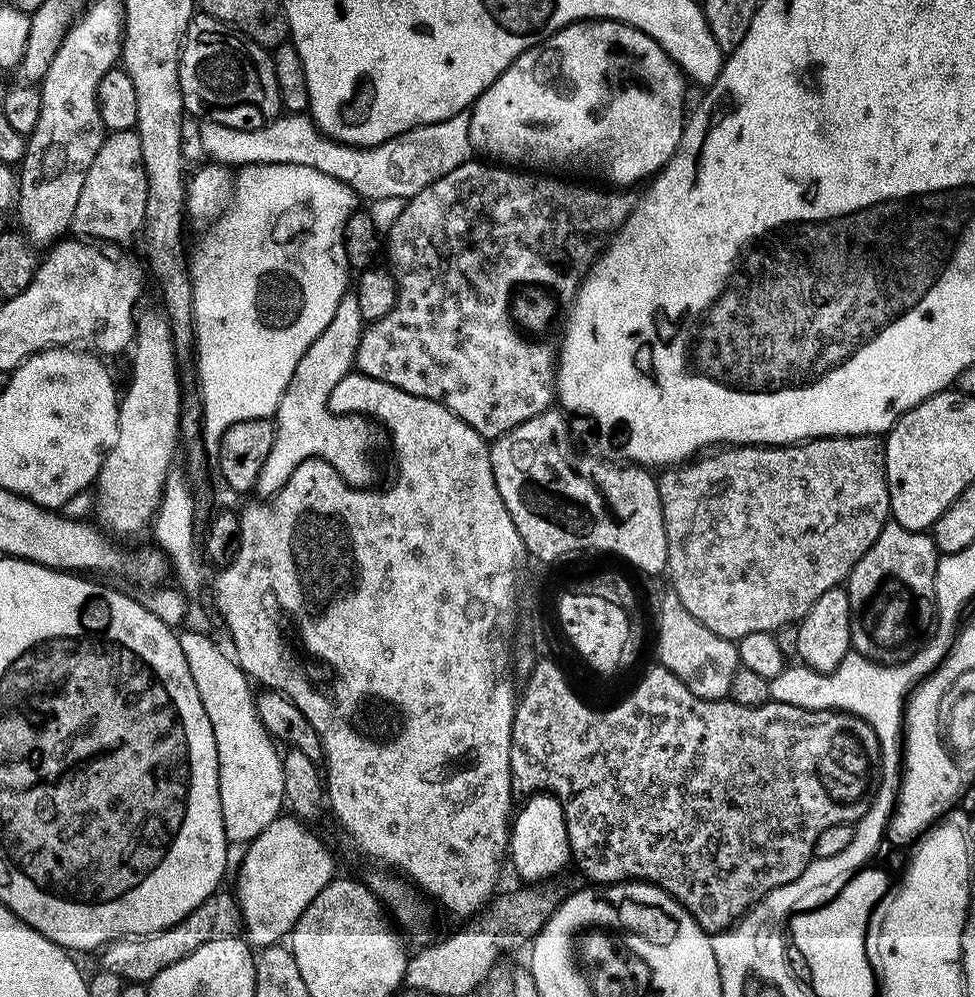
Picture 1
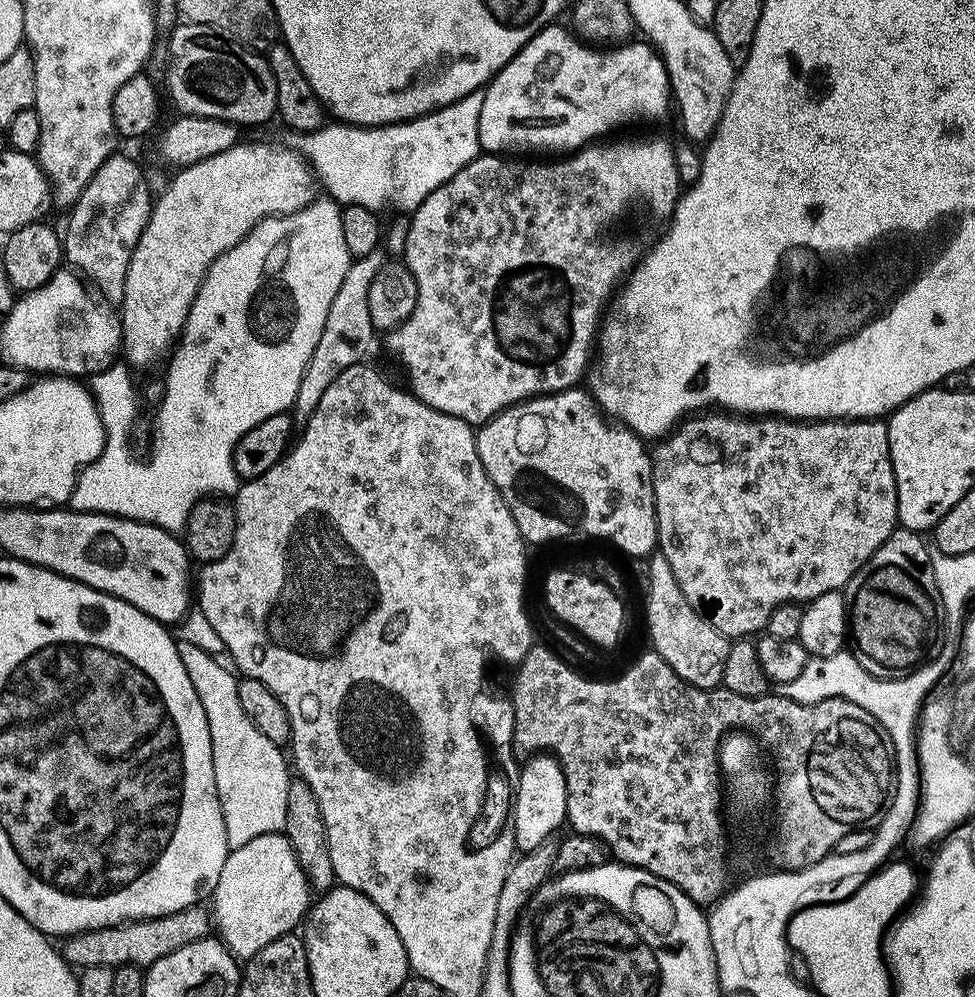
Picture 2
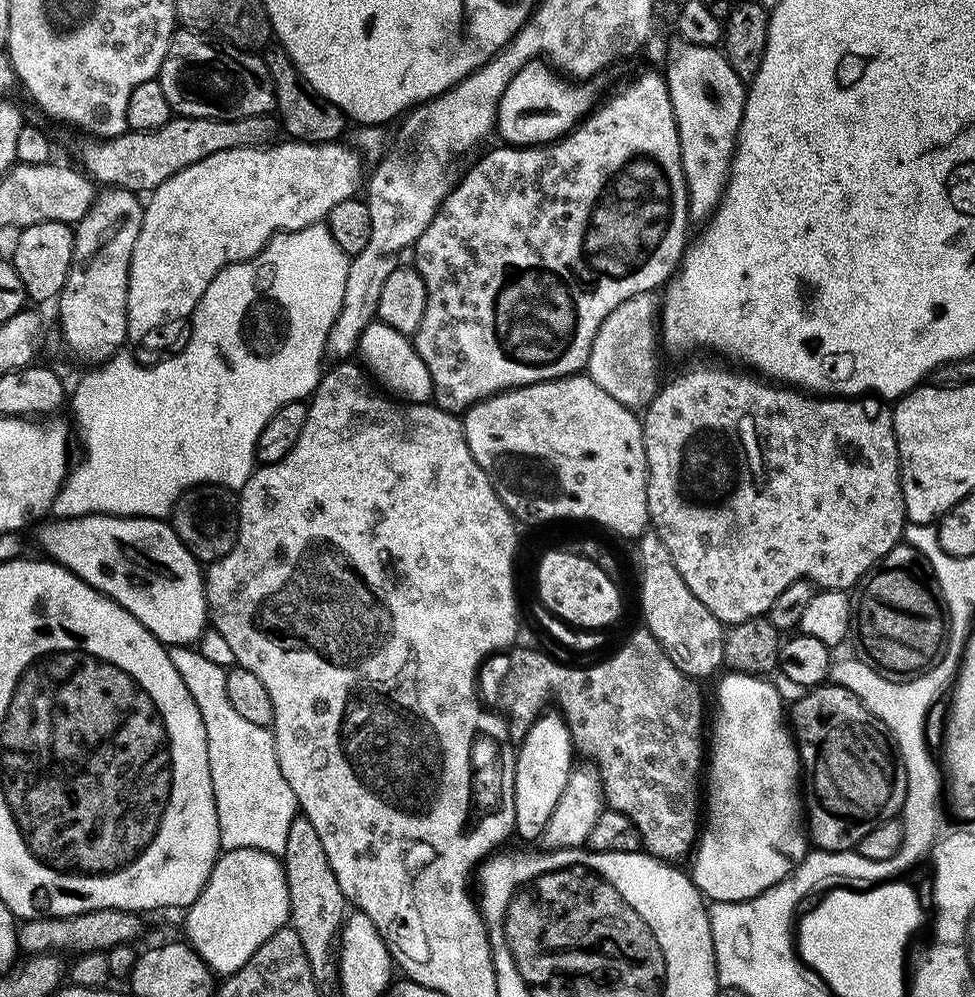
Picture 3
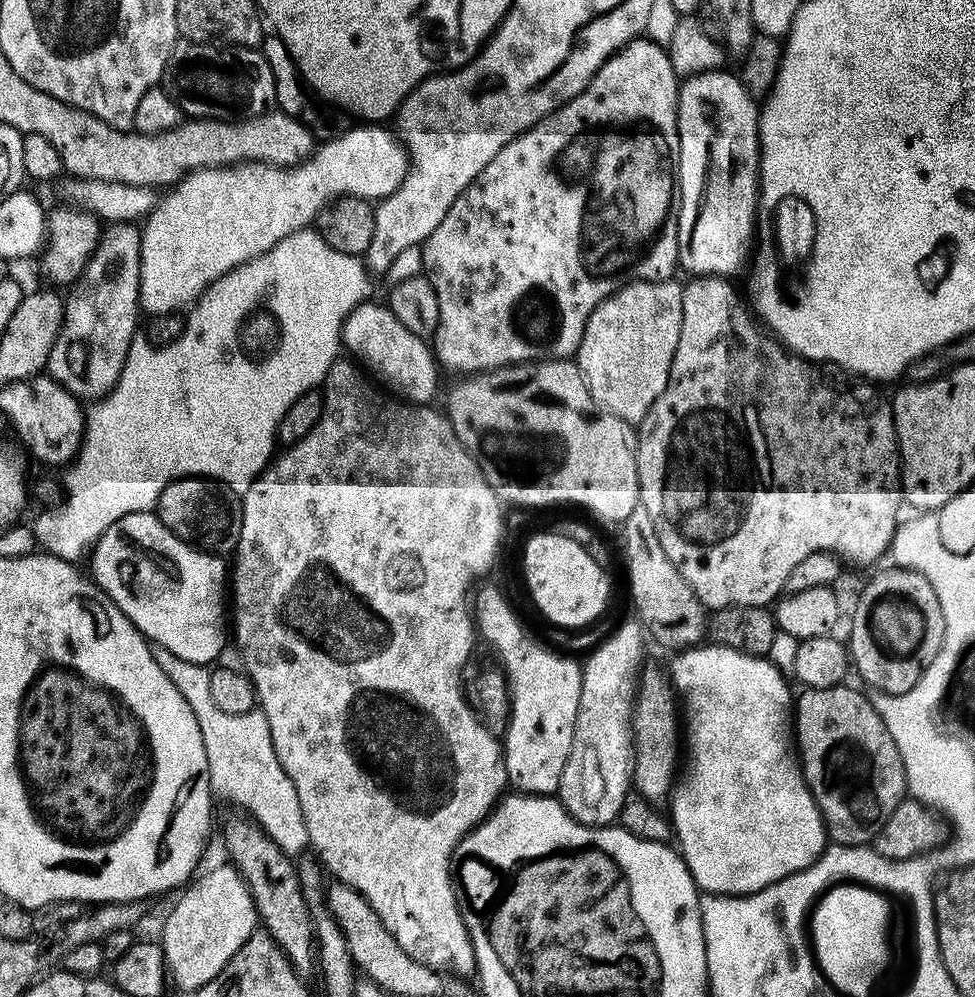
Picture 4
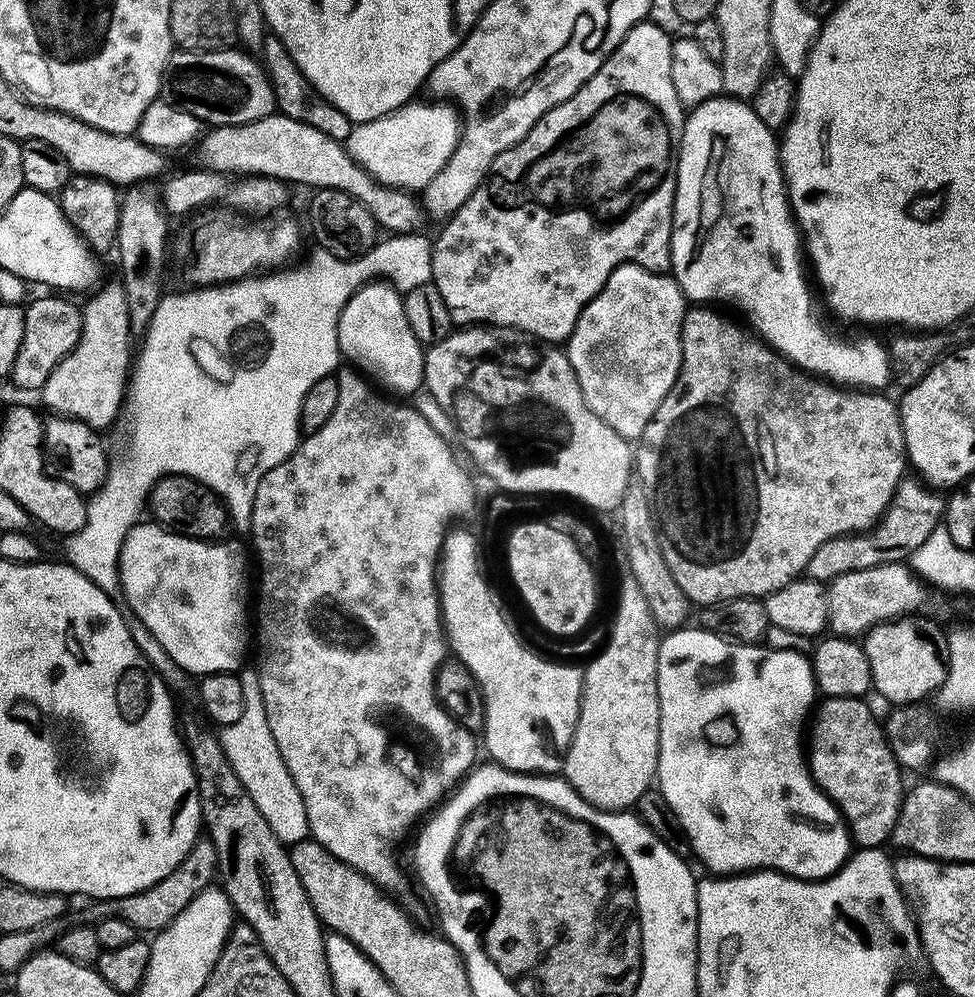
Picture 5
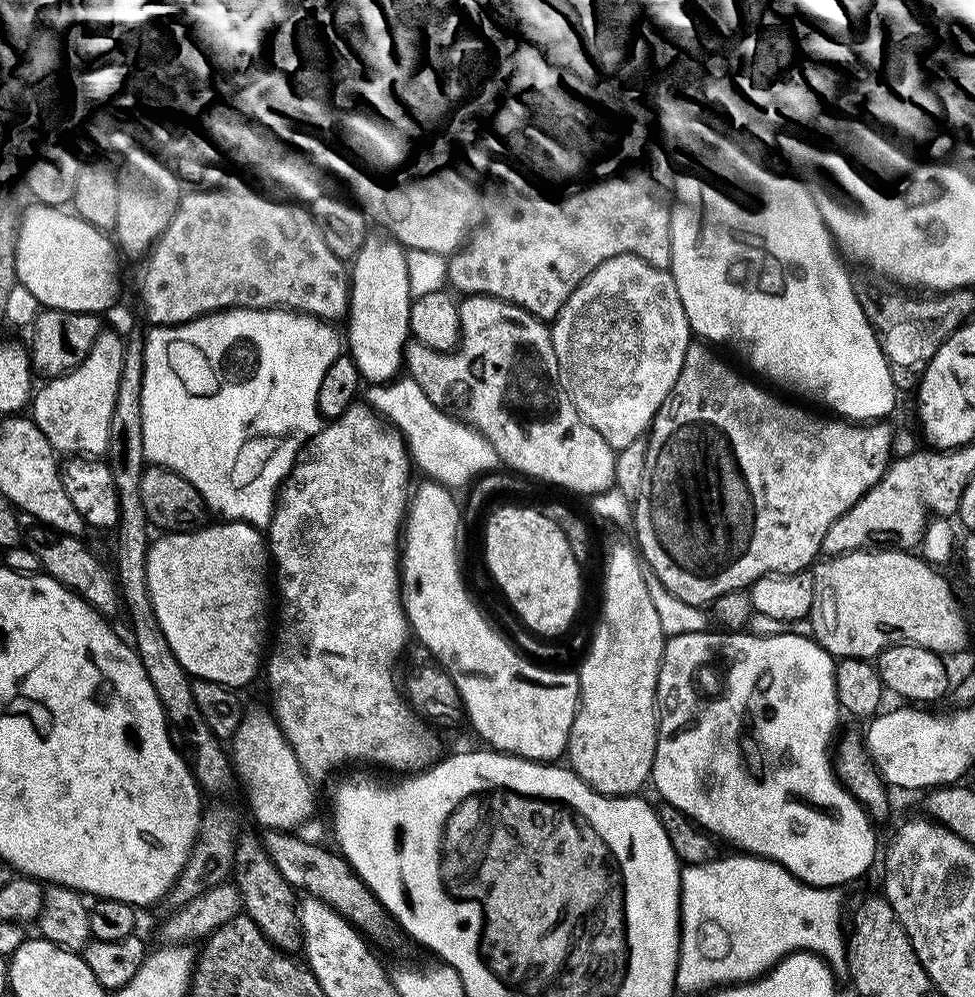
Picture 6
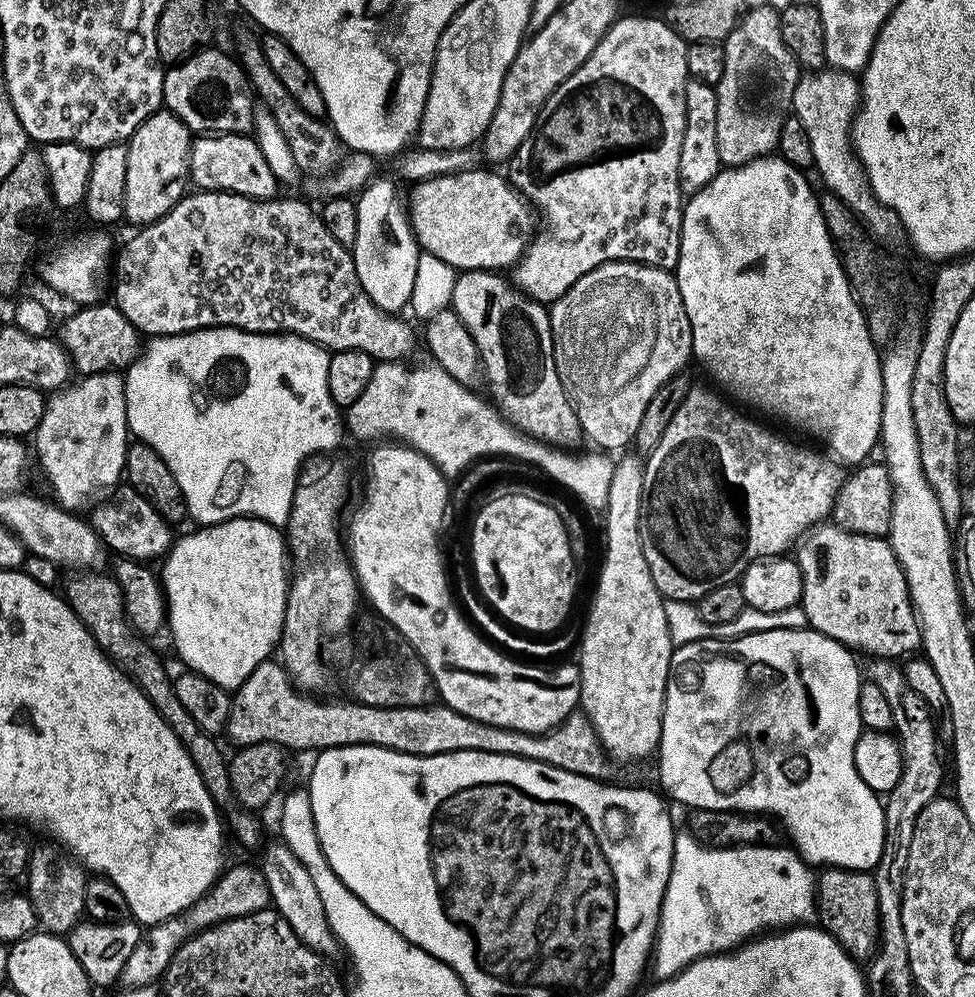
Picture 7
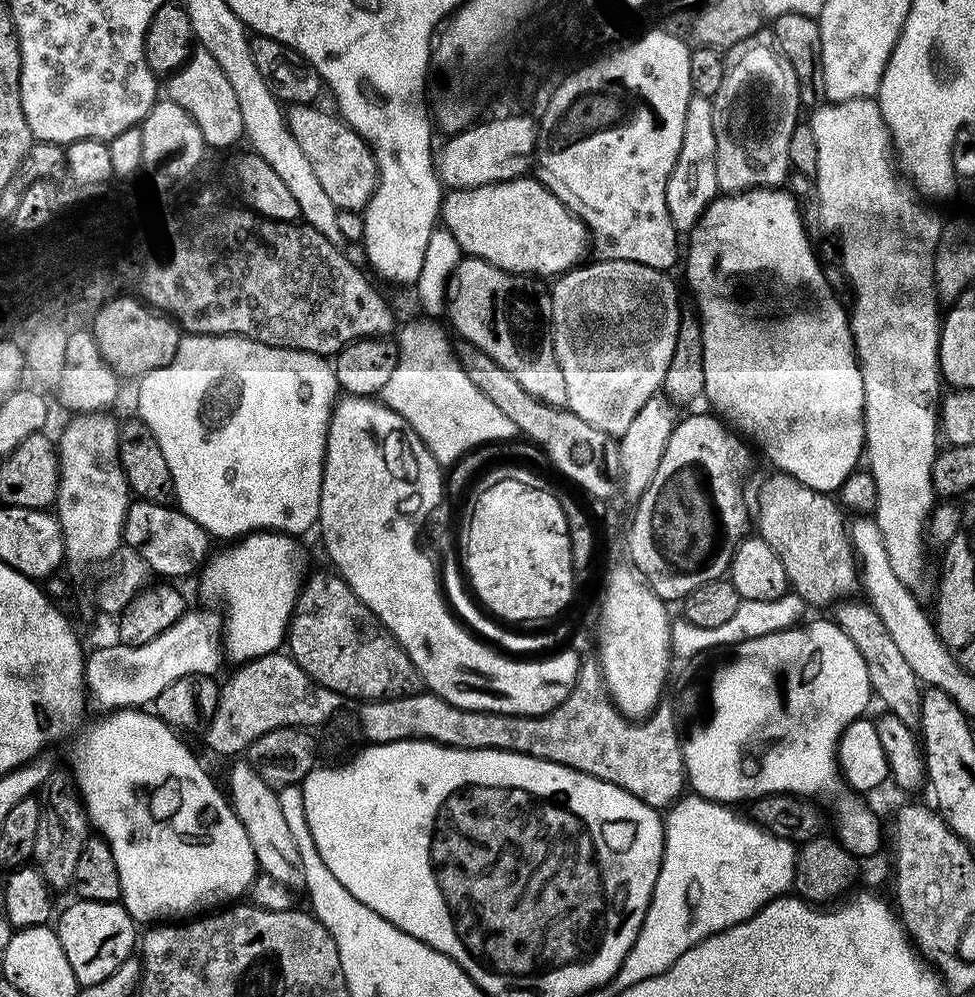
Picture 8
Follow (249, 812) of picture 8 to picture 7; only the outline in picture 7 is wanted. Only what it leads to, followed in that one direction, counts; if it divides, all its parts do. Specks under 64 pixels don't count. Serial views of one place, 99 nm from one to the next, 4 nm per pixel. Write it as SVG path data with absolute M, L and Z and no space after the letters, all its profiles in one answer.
M282 842L275 843L265 843L262 848L264 857L258 860L258 866L266 874L266 882L270 886L271 907L279 912L282 918L286 918L286 922L290 922L294 934L298 934L298 938L306 946L310 946L310 950L319 952L325 958L332 958L332 955L338 952L338 945L336 936L328 925L326 909L322 906L318 886L314 886L314 878L310 878L310 870L302 866L300 859Z

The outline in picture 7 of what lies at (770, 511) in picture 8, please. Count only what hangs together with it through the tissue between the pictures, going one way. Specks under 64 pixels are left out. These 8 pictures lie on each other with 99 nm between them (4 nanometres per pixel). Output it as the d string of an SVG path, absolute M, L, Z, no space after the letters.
M821 522L795 545L794 559L798 570L802 570L799 607L804 609L808 627L815 632L826 634L826 638L834 638L834 642L857 653L869 652L868 656L872 658L907 657L912 654L907 652L921 647L920 622L912 607L908 583L891 543L885 537L854 534L834 522Z

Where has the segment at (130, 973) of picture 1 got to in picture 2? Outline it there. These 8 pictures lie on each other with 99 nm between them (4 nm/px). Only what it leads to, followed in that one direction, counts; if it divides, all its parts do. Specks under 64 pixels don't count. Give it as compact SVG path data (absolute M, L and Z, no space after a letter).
M194 903L186 910L178 910L174 914L166 914L153 920L129 920L109 928L79 932L63 941L64 961L76 970L90 966L106 966L115 970L123 964L146 970L154 962L158 962L158 958L166 958L166 954L174 954L174 950L190 946L190 942L209 939L214 928L212 913L207 907L200 907L199 903Z

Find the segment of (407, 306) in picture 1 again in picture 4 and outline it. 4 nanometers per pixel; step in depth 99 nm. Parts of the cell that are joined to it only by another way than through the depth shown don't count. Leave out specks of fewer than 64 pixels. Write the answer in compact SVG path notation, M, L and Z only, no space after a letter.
M637 38L630 41L599 68L591 82L573 100L567 100L562 107L557 108L548 116L543 116L531 128L521 132L510 142L506 142L506 146L502 146L502 150L498 150L498 154L494 154L494 158L490 158L490 162L486 162L486 170L482 170L482 174L478 174L478 178L474 178L474 182L470 182L470 186L466 186L466 190L462 190L462 194L458 194L454 206L450 206L450 210L446 210L446 218L442 218L442 222L438 222L438 230L434 230L434 234L430 234L430 238L424 240L422 268L427 275L430 286L434 286L434 294L438 294L438 326L436 333L430 337L430 347L437 365L443 371L445 368L448 372L460 372L456 374L475 374L477 372L491 372L493 368L507 368L509 364L530 364L537 360L566 360L575 357L576 351L580 349L582 334L586 330L586 322L590 318L590 314L607 296L611 296L623 285L638 280L670 280L677 275L675 272L678 272L680 184L676 181L676 159L680 153L680 131L676 121L676 107L680 101L680 84L674 66L668 57L667 47L663 43L655 44L654 41L646 39Z

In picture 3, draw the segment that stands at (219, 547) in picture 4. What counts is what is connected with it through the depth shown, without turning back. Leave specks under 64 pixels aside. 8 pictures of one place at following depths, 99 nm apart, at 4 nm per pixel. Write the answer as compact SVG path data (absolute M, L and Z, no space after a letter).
M201 484L182 493L176 500L170 513L170 523L174 534L190 550L190 554L201 565L213 564L215 560L221 560L230 550L234 550L234 542L238 538L238 526L240 525L240 501L237 493L230 488L224 488L221 484Z

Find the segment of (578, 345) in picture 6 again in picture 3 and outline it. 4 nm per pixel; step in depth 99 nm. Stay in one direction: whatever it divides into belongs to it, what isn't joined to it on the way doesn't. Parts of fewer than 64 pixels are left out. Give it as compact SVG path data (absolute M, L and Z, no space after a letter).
M643 292L622 302L622 306L618 306L618 310L610 310L610 318L598 326L598 334L594 334L594 342L590 346L586 375L598 382L598 386L602 386L610 398L618 398L618 402L633 410L647 406L661 383L662 340L658 335L660 309L657 297L650 292Z

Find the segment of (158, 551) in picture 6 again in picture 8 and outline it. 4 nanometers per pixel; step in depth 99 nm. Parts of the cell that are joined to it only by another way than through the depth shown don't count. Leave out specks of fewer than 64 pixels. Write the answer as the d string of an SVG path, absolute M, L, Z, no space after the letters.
M249 532L247 536L237 539L235 542L224 546L221 552L213 551L209 555L205 565L198 573L200 579L200 592L208 600L221 600L228 607L228 617L224 616L222 620L222 628L226 633L226 656L227 659L236 660L235 662L247 662L249 660L257 660L260 656L265 656L271 652L277 651L285 643L288 626L292 619L292 613L296 610L296 597L300 595L302 587L302 575L300 576L300 552L296 549L297 541L293 537L283 532Z

